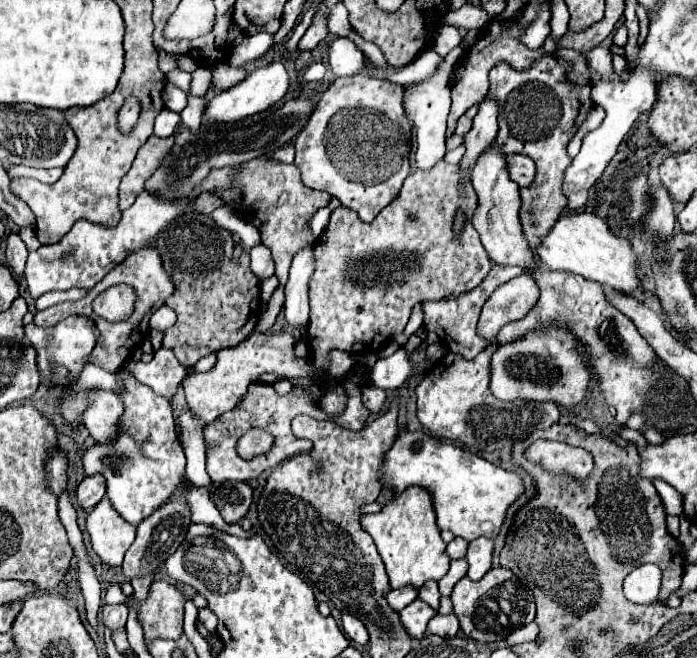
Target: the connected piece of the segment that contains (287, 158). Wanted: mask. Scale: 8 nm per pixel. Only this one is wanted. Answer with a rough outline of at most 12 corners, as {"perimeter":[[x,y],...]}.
{"perimeter":[[292,144],[278,148],[272,160],[292,164],[294,146]]}

